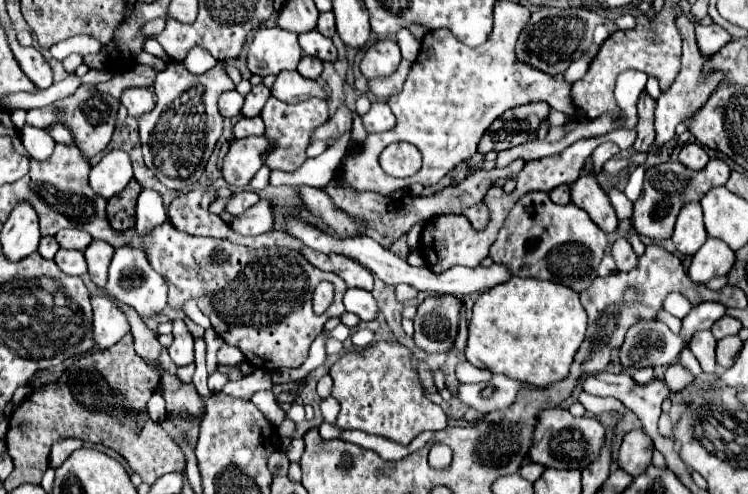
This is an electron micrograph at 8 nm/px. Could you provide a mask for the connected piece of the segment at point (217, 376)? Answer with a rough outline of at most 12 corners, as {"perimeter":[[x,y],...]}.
{"perimeter":[[215,371],[208,377],[208,387],[220,392],[227,382],[227,375]]}

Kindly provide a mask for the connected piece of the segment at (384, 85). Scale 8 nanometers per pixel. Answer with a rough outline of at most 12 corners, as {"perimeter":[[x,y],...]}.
{"perimeter":[[403,61],[393,75],[369,81],[375,97],[389,99],[401,91],[411,63]]}

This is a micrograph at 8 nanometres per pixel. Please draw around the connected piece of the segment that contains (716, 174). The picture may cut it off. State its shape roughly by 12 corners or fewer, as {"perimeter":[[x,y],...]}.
{"perimeter":[[719,159],[699,173],[679,161],[645,173],[631,219],[637,235],[669,239],[681,207],[725,185]]}

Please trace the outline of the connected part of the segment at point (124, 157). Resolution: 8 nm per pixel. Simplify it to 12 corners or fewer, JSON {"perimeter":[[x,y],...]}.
{"perimeter":[[105,153],[89,173],[91,189],[105,199],[131,179],[129,155]]}

